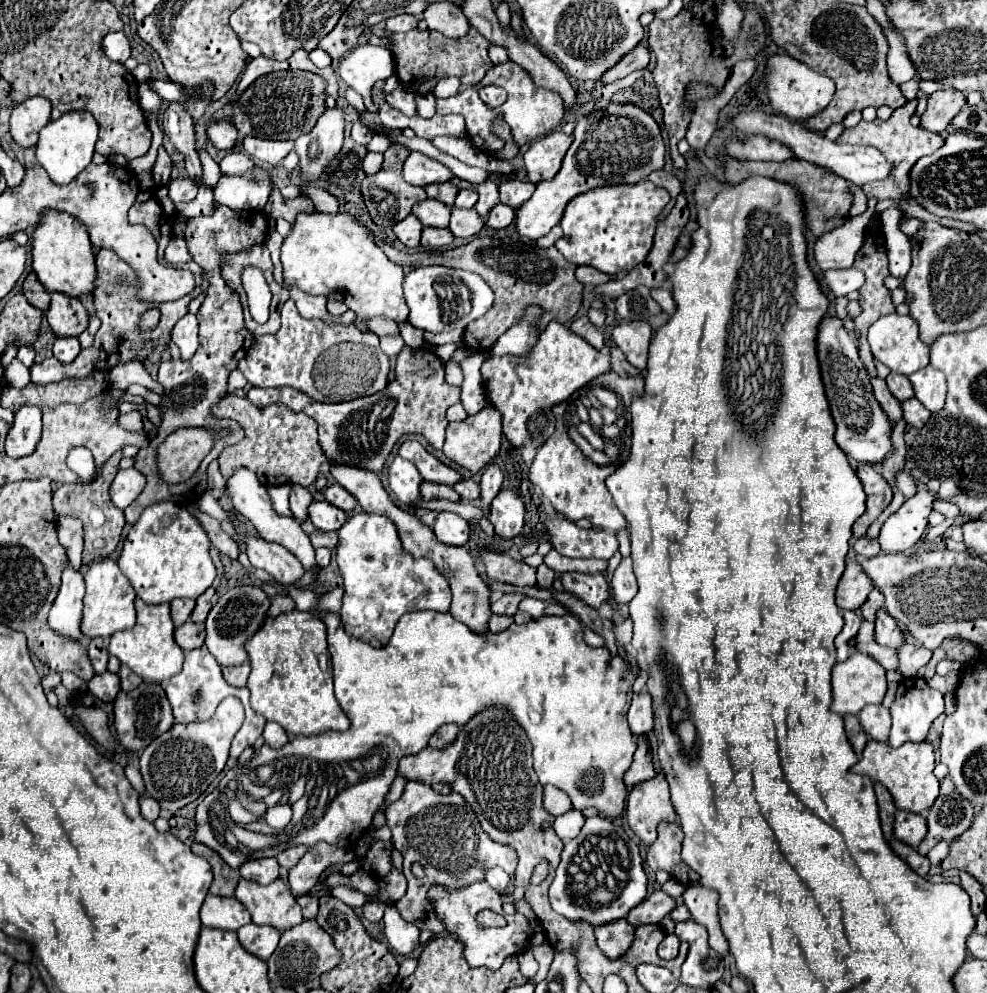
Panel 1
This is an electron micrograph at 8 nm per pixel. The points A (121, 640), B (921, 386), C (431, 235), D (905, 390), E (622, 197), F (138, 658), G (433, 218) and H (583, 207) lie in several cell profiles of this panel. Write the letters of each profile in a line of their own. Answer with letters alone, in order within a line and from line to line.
A F
B
C
D
E H
G

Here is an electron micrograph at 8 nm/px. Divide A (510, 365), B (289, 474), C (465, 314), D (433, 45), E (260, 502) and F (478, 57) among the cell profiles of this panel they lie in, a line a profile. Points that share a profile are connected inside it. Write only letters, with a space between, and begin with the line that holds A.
A
B
C
D F
E

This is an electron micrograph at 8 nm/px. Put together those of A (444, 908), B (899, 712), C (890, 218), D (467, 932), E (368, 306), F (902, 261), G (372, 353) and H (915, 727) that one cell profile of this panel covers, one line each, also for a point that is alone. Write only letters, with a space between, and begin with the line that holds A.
A D
B H
C F
E
G

